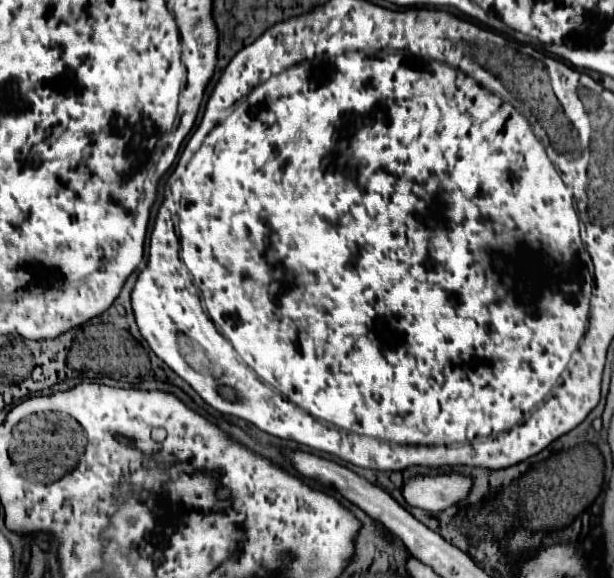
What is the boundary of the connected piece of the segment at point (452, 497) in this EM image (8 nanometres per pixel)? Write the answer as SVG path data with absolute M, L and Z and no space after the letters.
M417 475L403 487L403 497L413 507L425 511L443 511L445 507L463 503L469 495L471 479L465 475Z

